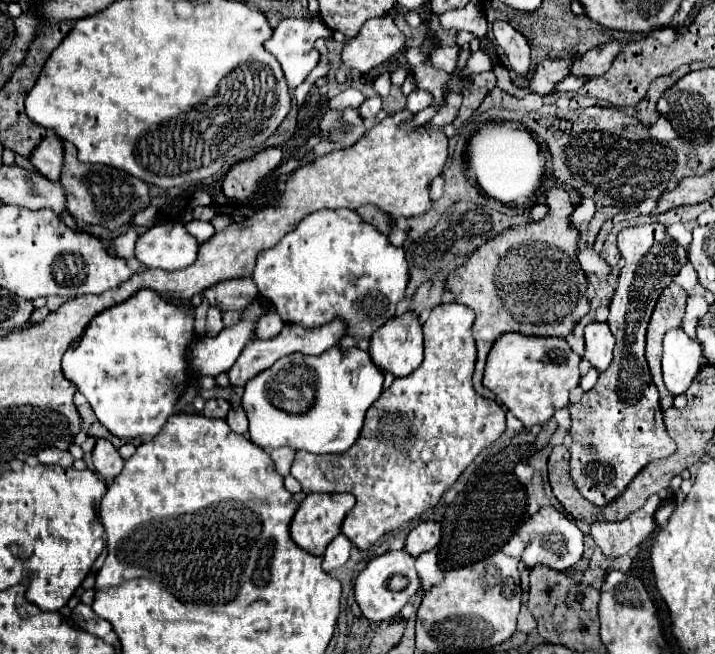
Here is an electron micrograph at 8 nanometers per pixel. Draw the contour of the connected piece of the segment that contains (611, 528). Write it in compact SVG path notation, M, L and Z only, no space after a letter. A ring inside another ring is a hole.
M652 496L646 506L642 506L640 510L636 510L634 514L630 514L626 520L622 522L598 522L598 524L592 524L590 526L590 536L594 538L594 542L598 544L598 548L606 554L606 556L612 556L612 558L618 558L618 556L624 556L628 554L634 546L640 546L654 530L654 512L656 508L660 506L660 496Z

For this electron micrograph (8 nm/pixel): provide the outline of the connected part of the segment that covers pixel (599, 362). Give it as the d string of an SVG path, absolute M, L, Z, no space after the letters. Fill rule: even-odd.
M600 322L588 324L584 328L584 340L586 340L584 358L598 372L604 372L612 362L612 348L614 348L614 336L608 324L600 324Z

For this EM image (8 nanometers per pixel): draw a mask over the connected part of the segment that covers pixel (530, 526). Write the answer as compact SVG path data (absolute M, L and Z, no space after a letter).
M544 506L536 514L532 514L526 522L522 522L518 528L518 536L526 544L520 560L528 570L532 570L536 566L546 566L546 568L558 570L558 572L570 570L582 558L582 552L584 552L582 530L576 526L574 520L570 520L568 516L558 512L554 506Z

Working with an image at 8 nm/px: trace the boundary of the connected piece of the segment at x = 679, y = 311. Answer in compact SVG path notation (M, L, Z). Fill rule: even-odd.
M678 286L678 290L664 290L662 296L656 302L654 314L648 324L648 342L646 342L646 360L654 378L654 384L660 392L660 408L668 410L672 406L672 394L668 394L664 382L662 382L662 338L668 330L678 328L684 318L684 306L686 306L686 292Z

